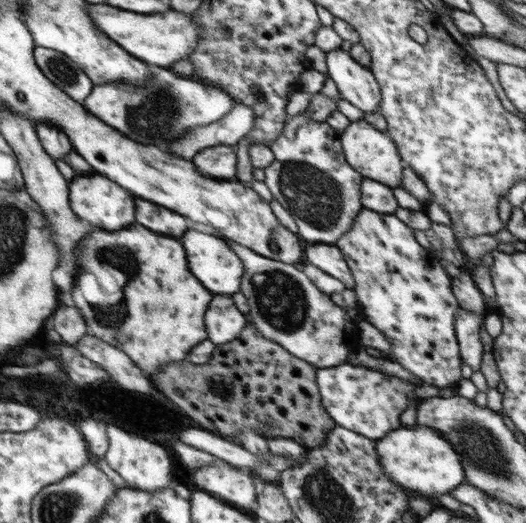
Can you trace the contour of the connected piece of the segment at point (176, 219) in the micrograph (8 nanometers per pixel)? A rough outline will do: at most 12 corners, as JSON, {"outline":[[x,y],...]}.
{"outline":[[139,200],[139,224],[183,236],[187,220],[163,206]]}

